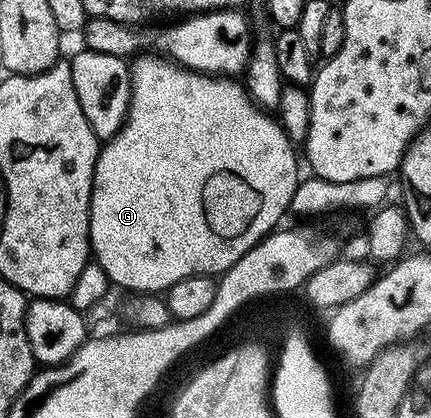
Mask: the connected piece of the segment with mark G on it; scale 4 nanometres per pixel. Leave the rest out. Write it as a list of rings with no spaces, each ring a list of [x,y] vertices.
[[[160,54],[137,55],[131,61],[130,75],[132,97],[128,102],[128,116],[120,128],[120,133],[101,147],[100,156],[96,160],[96,173],[92,179],[92,202],[88,205],[88,238],[95,263],[100,264],[102,270],[106,270],[109,281],[115,287],[117,284],[120,288],[129,288],[127,291],[132,294],[164,294],[182,279],[190,279],[191,276],[212,278],[224,273],[227,268],[234,266],[234,262],[238,262],[238,258],[242,258],[242,254],[246,254],[281,223],[279,220],[289,211],[298,183],[296,150],[284,133],[279,119],[259,108],[239,79],[223,74],[193,72],[191,68]]]

